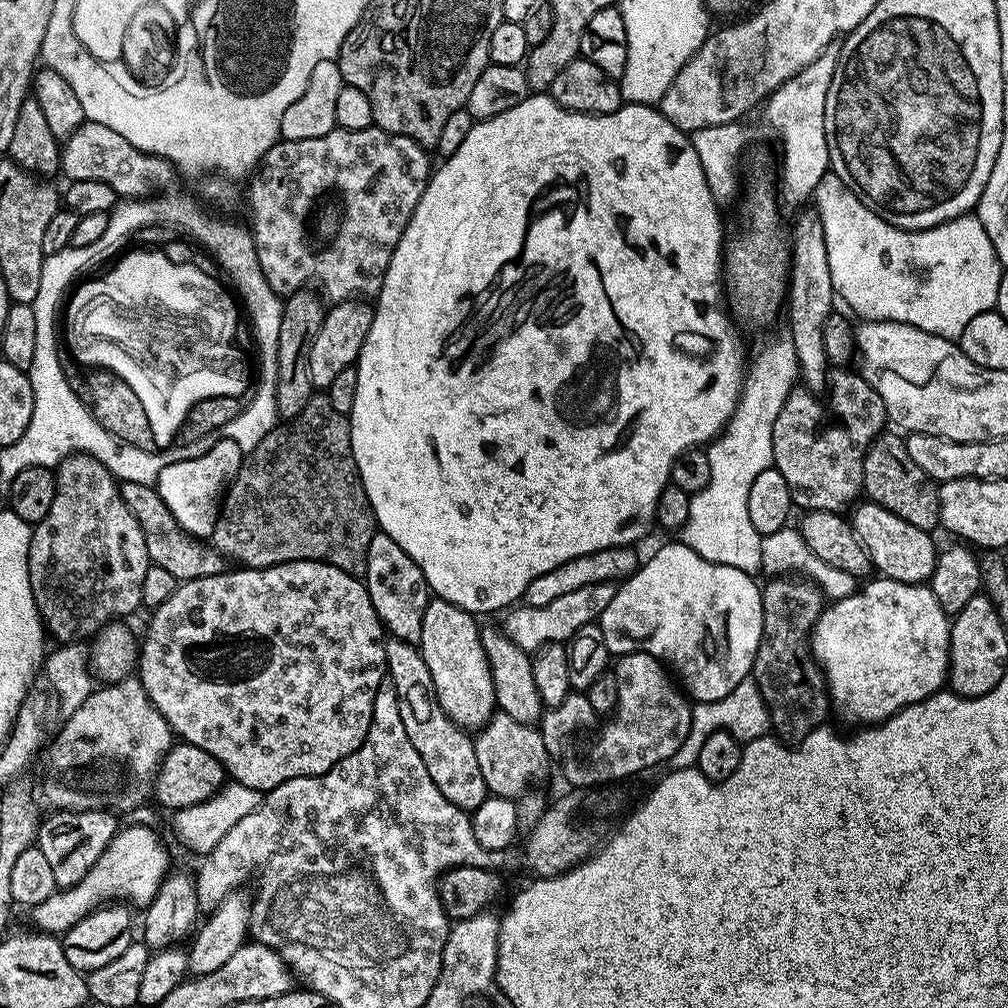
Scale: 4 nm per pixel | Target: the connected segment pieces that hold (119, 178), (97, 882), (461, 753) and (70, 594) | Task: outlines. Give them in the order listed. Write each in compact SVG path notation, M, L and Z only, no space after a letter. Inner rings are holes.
M85 120L63 141L60 149L60 172L68 175L69 181L85 180L86 182L106 182L117 197L128 200L156 198L172 184L174 165L162 156L149 156L138 150L118 130L102 126L97 120Z
M124 828L106 846L94 866L71 888L57 890L50 898L31 909L37 929L49 934L63 934L73 928L83 916L109 902L127 902L129 905L146 906L156 897L164 877L169 875L168 852L148 828Z
M392 638L385 643L384 649L388 663L386 676L396 691L398 714L402 714L402 726L406 726L406 738L410 738L410 746L418 750L426 766L426 774L430 774L434 786L442 790L445 798L469 814L475 812L490 793L482 778L482 770L478 770L473 737L465 729L459 728L442 710L436 700L430 670L417 645Z
M73 454L59 464L55 474L56 493L50 514L32 529L28 555L30 586L47 635L60 644L75 644L100 632L105 621L128 618L135 608L141 607L142 578L146 578L150 561L142 526L138 526L138 518L126 506L116 477L108 473L102 462L93 456Z

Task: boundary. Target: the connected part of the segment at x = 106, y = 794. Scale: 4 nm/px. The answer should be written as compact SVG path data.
M127 678L100 687L90 693L86 702L74 710L74 714L70 714L65 724L60 725L43 753L44 781L38 787L38 792L41 797L44 795L49 809L66 812L103 810L121 814L142 807L153 795L156 771L174 743L173 730L166 718L158 714L154 702L150 702L146 690L141 688L139 679Z

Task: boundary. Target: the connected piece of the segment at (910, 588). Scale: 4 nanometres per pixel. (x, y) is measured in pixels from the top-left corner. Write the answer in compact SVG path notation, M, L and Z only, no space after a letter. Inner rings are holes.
M869 579L869 584L852 596L829 603L810 633L812 654L822 666L835 715L837 712L844 720L861 720L859 723L864 726L879 724L900 709L930 698L945 687L948 679L950 617L938 606L938 598L934 598L931 587L875 579Z

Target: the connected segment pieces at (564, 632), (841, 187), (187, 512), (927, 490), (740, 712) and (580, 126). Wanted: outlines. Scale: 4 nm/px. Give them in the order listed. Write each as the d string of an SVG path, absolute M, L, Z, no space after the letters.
M607 580L590 586L578 586L578 590L570 590L570 594L562 594L562 598L554 598L554 602L547 606L524 604L513 607L507 613L509 616L502 621L503 630L514 646L522 646L522 650L529 654L535 654L544 644L564 644L571 641L573 634L582 630L582 626L599 621L602 610L610 606L610 598L614 598L616 590L617 585Z
M836 174L826 175L822 178L822 182L818 182L814 193L814 207L822 218L822 230L824 231L824 241L826 242L826 254L830 262L832 287L838 293L839 299L841 296L860 315L860 318L864 320L889 320L899 324L909 324L918 330L926 330L930 334L938 334L947 340L959 341L960 335L964 333L969 322L974 318L978 318L978 314L991 312L995 309L996 299L998 298L998 286L1000 285L1002 275L1002 265L1000 259L994 254L994 246L990 242L990 234L986 234L986 226L982 226L979 216L975 214L959 216L953 220L948 220L945 224L939 224L921 232L907 232L890 222L886 222L880 213L867 208L853 194L847 183Z
M217 439L216 443L207 445L203 450L205 452L201 456L188 454L182 462L166 466L154 485L162 502L166 502L166 510L174 514L178 526L189 536L197 538L211 537L216 517L220 515L222 497L238 474L246 455L238 442L222 439Z
M891 431L881 432L864 454L863 495L871 503L890 510L890 514L898 514L898 518L910 522L910 526L932 532L940 522L937 485L914 463L914 458L910 458L910 450L904 445L905 437Z
M752 677L743 679L742 682L734 686L729 694L724 698L716 699L710 703L695 703L692 707L690 731L686 734L686 739L682 745L667 760L667 765L671 769L682 769L693 767L697 760L697 752L702 748L702 742L710 734L719 731L728 731L736 740L745 744L756 740L760 736L767 735L771 727L768 707L765 706L761 691Z
M530 94L522 102L518 102L518 106L489 120L473 123L462 146L458 146L458 150L454 150L454 154L447 157L443 163L441 168L439 165L429 176L426 190L390 258L390 266L384 275L384 285L380 287L378 299L374 304L372 325L366 334L360 358L354 365L358 374L358 390L354 394L354 406L350 413L352 453L379 531L394 538L394 542L398 542L398 546L402 546L402 550L406 550L406 554L414 558L426 578L429 589L439 599L448 600L454 606L465 608L473 614L481 614L480 612L496 612L499 608L507 609L515 605L523 597L526 586L530 586L530 582L534 582L538 574L546 574L546 570L554 570L576 556L595 554L607 548L635 545L635 540L642 539L654 528L656 503L662 490L668 487L672 479L672 467L678 454L688 448L704 446L715 440L734 414L736 404L740 401L740 389L744 386L746 358L744 360L744 344L736 333L737 325L730 319L722 303L722 257L726 247L726 232L724 236L724 228L720 225L721 209L706 182L706 174L702 174L702 162L698 162L698 150L694 150L689 133L678 130L678 126L671 124L660 112L659 107L624 102L618 110L610 114L592 116L589 112L571 112L560 108L551 95Z

